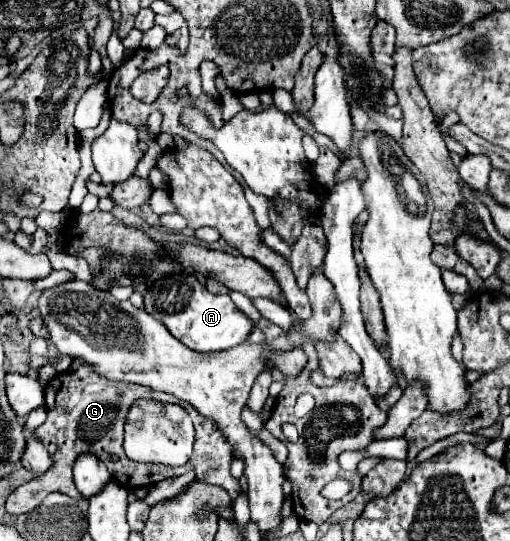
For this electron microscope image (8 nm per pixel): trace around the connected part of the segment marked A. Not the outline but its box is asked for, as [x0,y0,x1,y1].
[143,271,253,353]

